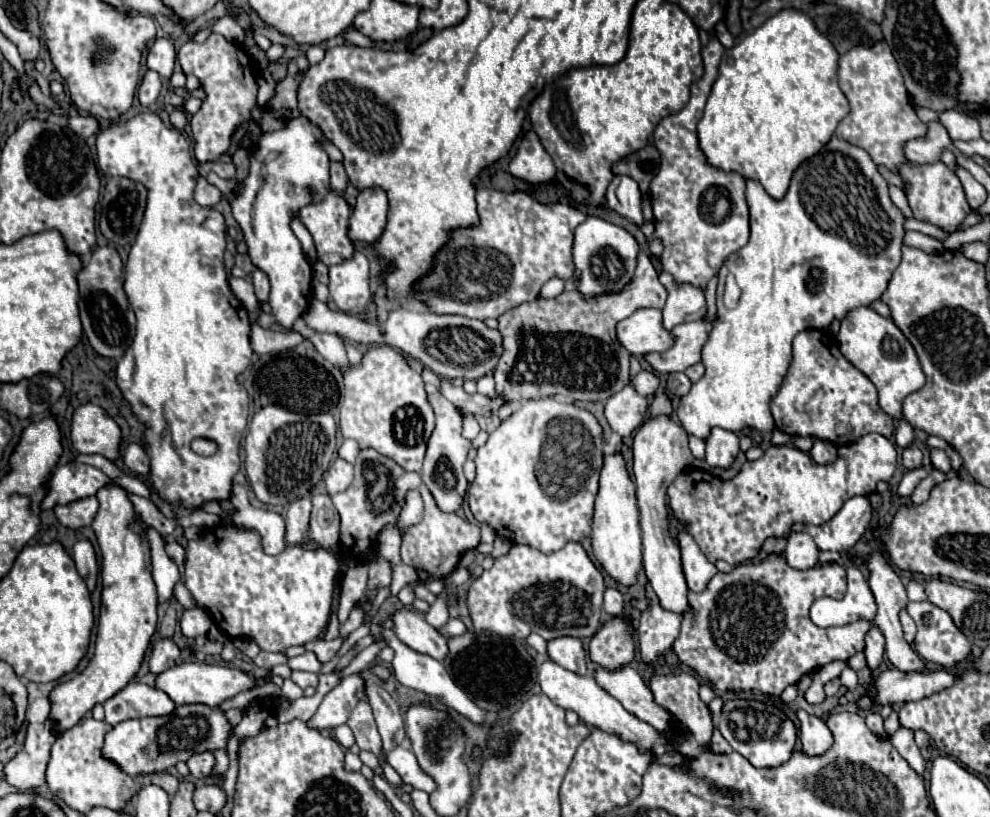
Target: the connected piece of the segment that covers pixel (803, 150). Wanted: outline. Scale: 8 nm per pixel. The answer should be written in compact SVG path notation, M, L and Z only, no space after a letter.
M781 10L779 14L775 14L773 18L769 18L763 26L759 26L753 34L745 36L737 46L729 48L729 50L723 54L723 60L721 60L721 64L719 64L719 74L717 74L717 80L713 82L713 88L711 88L711 94L709 94L709 100L707 100L703 118L701 118L699 124L697 124L699 148L701 148L701 152L705 154L707 162L709 162L713 168L717 168L717 170L723 170L723 172L739 172L743 178L759 182L759 184L765 188L765 192L767 192L769 196L773 196L773 200L781 200L781 198L785 196L787 188L789 188L789 182L791 182L793 172L795 172L809 156L817 154L817 152L831 140L831 136L835 134L837 124L839 124L839 122L847 116L847 112L849 112L849 102L847 102L845 94L841 92L841 88L837 86L837 76L835 76L835 72L837 72L837 58L839 58L839 56L837 56L835 48L831 46L831 42L829 42L825 36L821 36L821 34L815 30L811 18L805 16L805 14L801 14L801 12L797 12L797 10Z

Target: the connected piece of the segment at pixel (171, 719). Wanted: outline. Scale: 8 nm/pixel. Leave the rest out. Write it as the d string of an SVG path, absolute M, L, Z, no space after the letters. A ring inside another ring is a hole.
M187 704L187 706L177 706L175 712L169 716L125 720L113 726L105 734L105 744L101 748L101 754L105 756L105 760L113 760L129 776L163 772L173 768L179 760L187 762L191 754L225 748L229 734L231 726L223 712L203 704ZM159 732L161 732L161 744L159 744Z

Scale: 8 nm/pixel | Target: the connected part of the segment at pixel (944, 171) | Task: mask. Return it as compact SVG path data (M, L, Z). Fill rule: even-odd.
M905 162L899 166L899 176L905 182L905 192L907 192L907 200L909 206L913 210L913 216L917 220L929 222L939 226L945 232L957 232L961 222L965 220L965 216L969 214L969 204L963 192L963 186L959 182L959 178L955 176L953 170L949 170L943 162L937 164L913 164L913 162Z

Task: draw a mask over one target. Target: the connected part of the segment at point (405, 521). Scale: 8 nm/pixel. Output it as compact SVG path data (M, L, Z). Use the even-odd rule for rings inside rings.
M409 492L407 494L407 504L405 508L401 510L401 516L399 516L399 528L407 528L407 526L413 526L421 520L421 514L423 514L423 502L421 502L421 496L417 492Z

